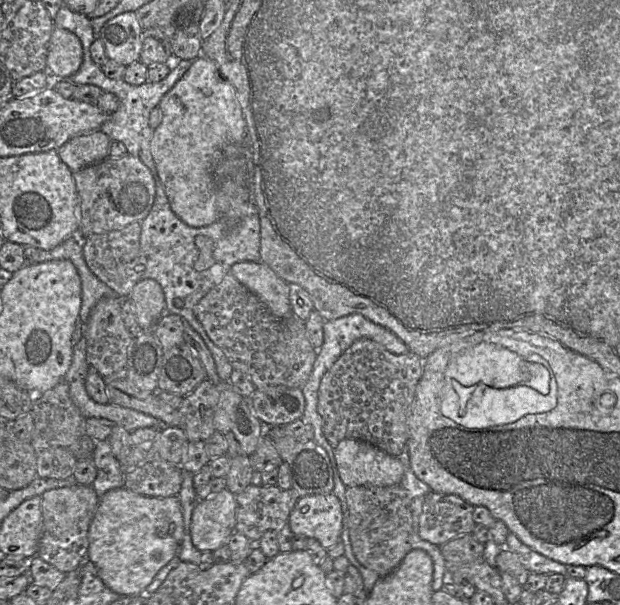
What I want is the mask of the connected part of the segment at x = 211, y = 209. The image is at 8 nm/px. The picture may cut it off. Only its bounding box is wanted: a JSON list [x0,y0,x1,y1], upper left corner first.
[151,57,246,227]

